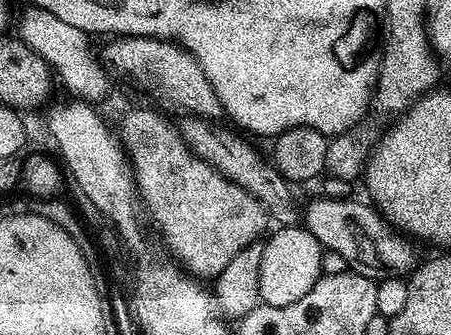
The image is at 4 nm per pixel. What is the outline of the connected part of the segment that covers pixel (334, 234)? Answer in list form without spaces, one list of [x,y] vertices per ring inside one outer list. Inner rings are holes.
[[[317,196],[306,208],[304,205],[301,218],[305,229],[319,240],[322,249],[338,252],[347,260],[354,274],[374,280],[406,275],[415,264],[411,244],[392,230],[376,207],[355,199]]]

